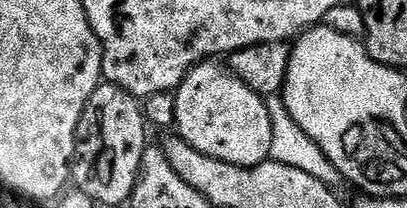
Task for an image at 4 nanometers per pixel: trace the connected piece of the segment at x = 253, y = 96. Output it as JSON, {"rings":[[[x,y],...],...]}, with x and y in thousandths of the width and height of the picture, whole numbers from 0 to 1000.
{"rings":[[[491,303],[459,346],[459,370],[440,423],[428,433],[435,495],[435,572],[430,620],[437,654],[464,688],[494,745],[514,745],[514,764],[543,764],[543,784],[572,784],[582,803],[631,803],[658,769],[671,707],[671,591],[661,591],[656,490],[631,438],[602,418],[592,380],[568,356],[565,327],[548,332],[538,303]]]}

